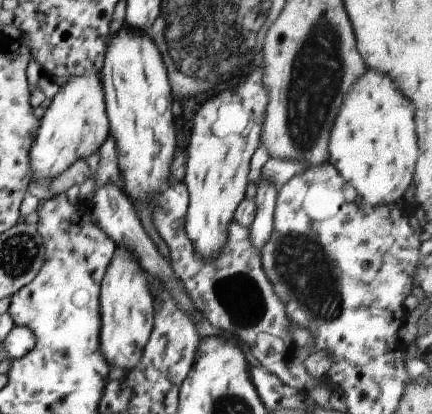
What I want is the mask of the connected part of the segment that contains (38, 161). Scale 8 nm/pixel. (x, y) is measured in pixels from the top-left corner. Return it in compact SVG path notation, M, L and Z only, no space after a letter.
M101 73L73 76L54 96L45 111L30 149L32 181L47 183L71 167L77 160L86 160L103 145L110 133L110 123Z

